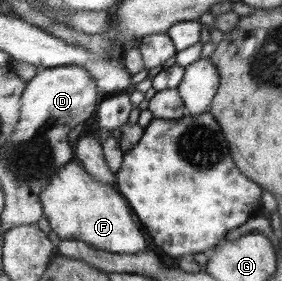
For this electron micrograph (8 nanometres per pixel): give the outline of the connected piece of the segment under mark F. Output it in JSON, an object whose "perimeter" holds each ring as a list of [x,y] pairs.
{"perimeter":[[[68,162],[49,179],[48,186],[41,192],[40,202],[43,205],[45,218],[48,218],[51,230],[60,240],[77,240],[90,244],[97,250],[113,254],[141,254],[147,252],[147,240],[143,226],[137,222],[135,214],[129,210],[128,199],[123,198],[113,185],[99,182],[79,162]]]}

